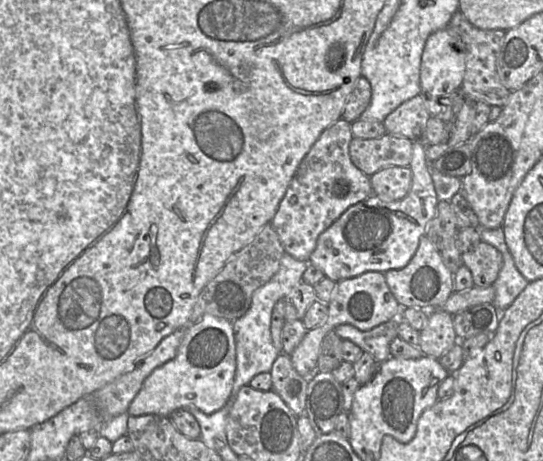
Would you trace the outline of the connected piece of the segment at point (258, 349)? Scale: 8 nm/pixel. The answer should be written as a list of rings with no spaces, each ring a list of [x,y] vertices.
[[[284,253],[278,271],[263,286],[259,287],[252,296],[249,310],[232,322],[236,345],[236,371],[233,383],[233,395],[259,373],[270,372],[273,363],[282,353],[273,344],[271,335],[272,311],[275,304],[288,294],[293,287],[302,283],[302,275],[309,267],[308,261],[299,261]]]

